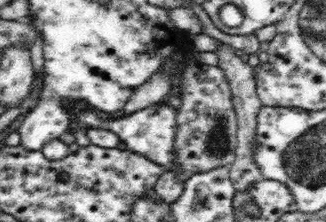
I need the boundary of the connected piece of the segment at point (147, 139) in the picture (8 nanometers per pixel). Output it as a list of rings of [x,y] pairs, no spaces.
[[[160,102],[116,119],[102,120],[94,111],[82,111],[78,116],[75,114],[72,116],[73,120],[81,120],[86,128],[98,128],[113,132],[120,137],[129,152],[144,155],[146,159],[162,166],[166,171],[170,171],[179,169],[174,167],[177,158],[177,155],[174,154],[174,136],[176,136],[176,130],[178,130],[176,112],[177,108],[168,105],[166,102]]]

